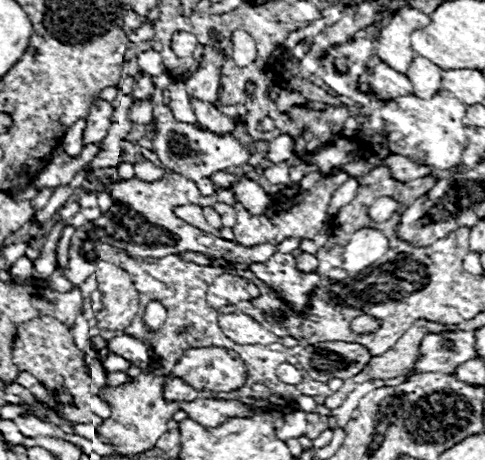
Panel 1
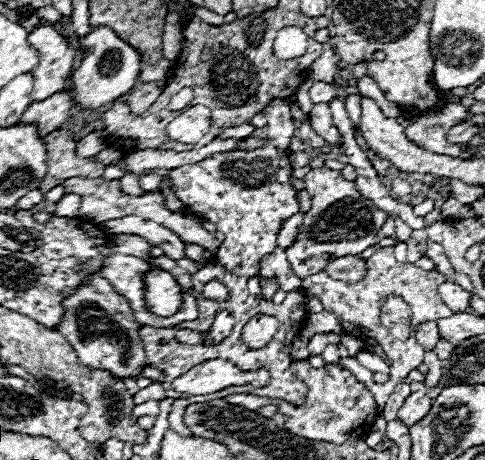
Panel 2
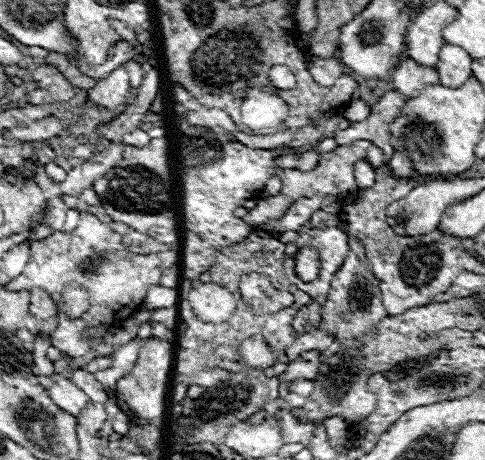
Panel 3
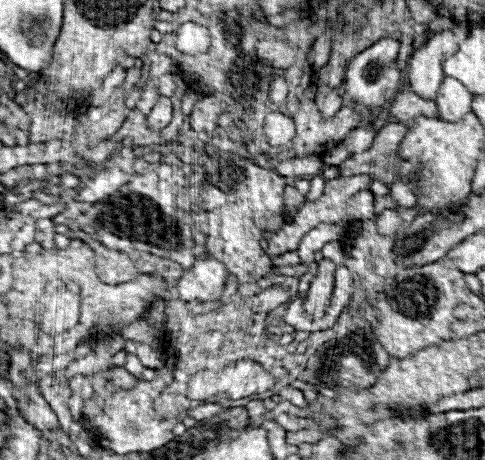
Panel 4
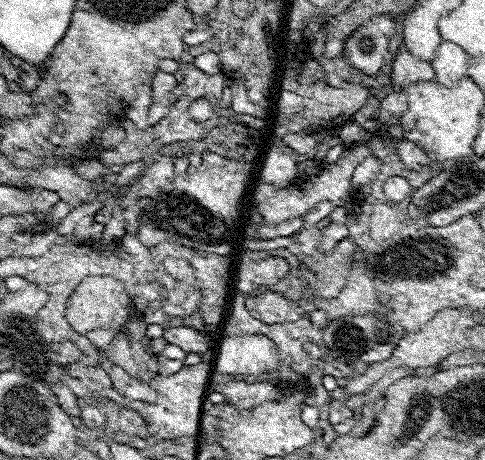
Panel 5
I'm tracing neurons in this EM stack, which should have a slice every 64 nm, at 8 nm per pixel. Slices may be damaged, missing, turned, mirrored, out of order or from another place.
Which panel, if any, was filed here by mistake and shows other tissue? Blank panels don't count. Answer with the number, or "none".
none

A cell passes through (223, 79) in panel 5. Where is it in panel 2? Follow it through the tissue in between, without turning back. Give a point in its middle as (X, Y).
(322, 92)

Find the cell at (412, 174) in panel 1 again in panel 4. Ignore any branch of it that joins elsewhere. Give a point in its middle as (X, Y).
(401, 193)

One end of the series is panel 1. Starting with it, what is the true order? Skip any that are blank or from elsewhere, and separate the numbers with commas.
1, 5, 4, 2, 3

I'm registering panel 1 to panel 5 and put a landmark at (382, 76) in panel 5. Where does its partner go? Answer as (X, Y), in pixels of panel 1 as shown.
(360, 95)

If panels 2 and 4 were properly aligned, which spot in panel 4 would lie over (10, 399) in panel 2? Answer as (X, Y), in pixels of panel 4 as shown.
(463, 434)

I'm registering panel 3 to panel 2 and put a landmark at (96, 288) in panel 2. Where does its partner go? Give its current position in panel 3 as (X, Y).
(355, 268)

